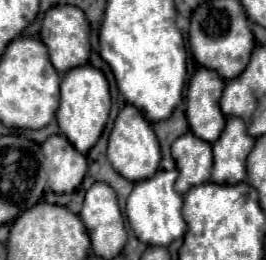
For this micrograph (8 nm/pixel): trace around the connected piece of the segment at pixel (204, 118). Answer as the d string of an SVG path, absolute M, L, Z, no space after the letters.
M199 68L189 82L185 114L191 132L205 142L215 142L215 138L219 138L225 126L225 116L219 110L223 86L223 78L219 78L219 74L207 68Z

